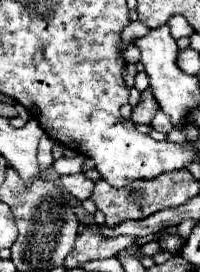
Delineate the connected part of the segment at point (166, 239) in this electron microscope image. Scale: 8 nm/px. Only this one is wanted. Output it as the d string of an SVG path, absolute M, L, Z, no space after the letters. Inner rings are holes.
M165 234L161 240L159 240L159 244L161 244L161 248L163 250L167 250L167 252L171 252L171 254L177 254L181 248L183 248L183 238L181 236L171 236L171 234Z

